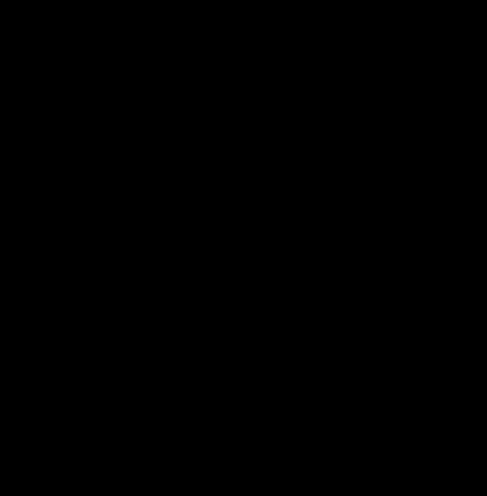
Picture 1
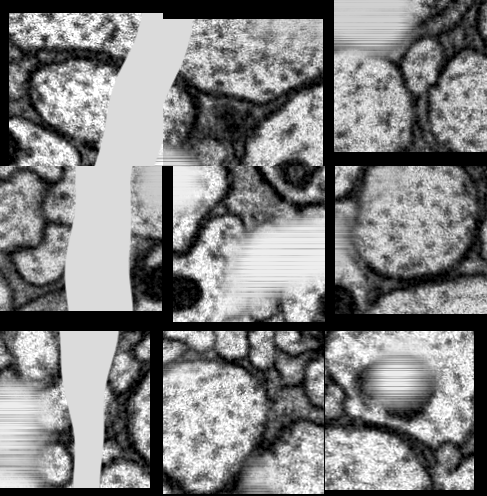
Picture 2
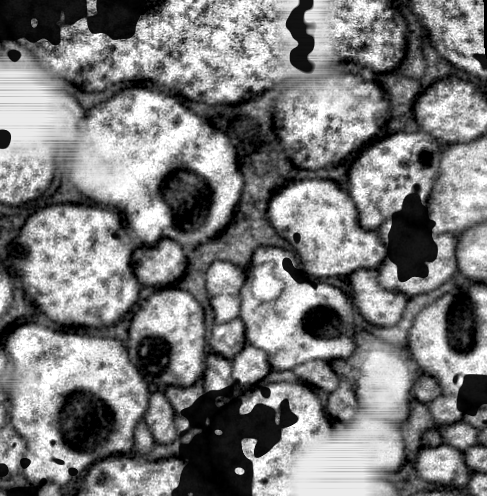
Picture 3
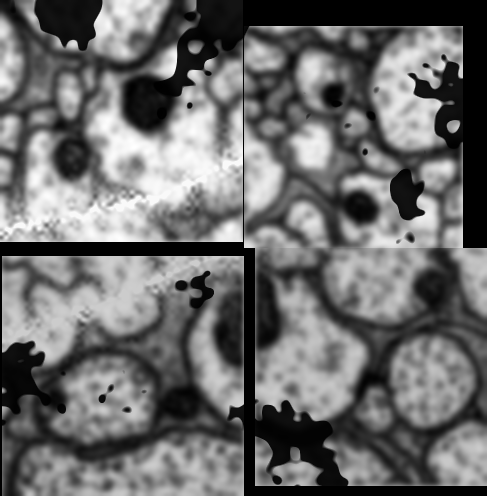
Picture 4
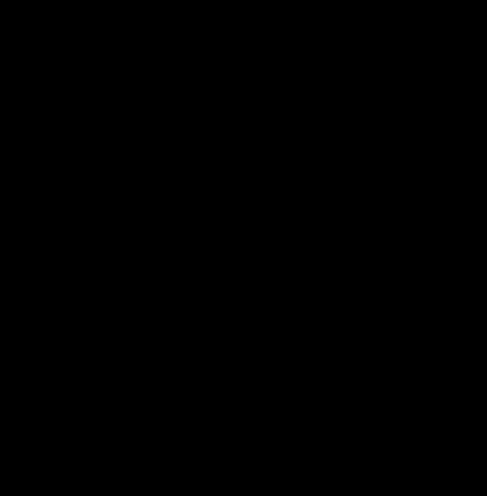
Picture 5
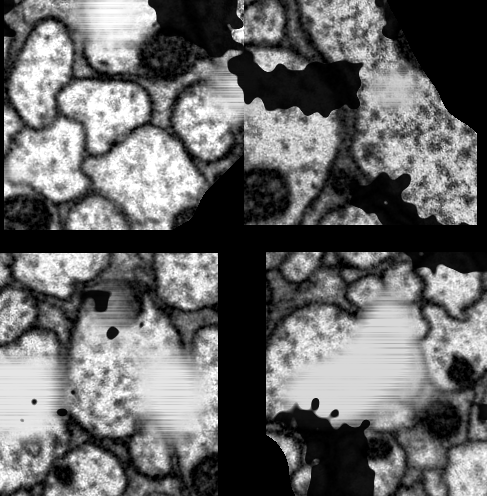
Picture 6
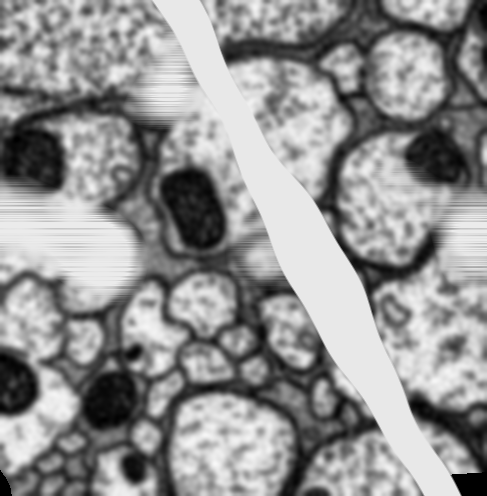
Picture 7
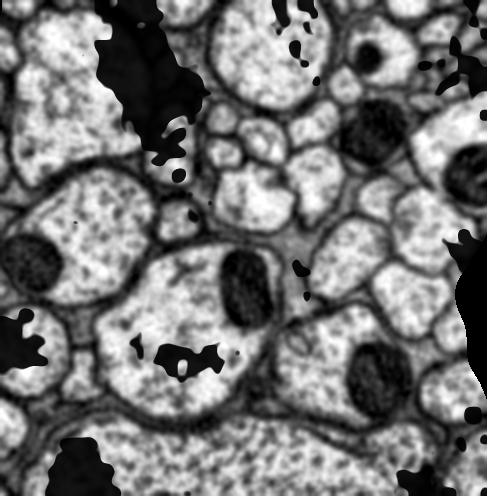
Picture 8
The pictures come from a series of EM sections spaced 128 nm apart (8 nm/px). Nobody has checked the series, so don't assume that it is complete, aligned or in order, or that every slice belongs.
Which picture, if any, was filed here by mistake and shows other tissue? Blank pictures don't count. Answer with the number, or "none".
none

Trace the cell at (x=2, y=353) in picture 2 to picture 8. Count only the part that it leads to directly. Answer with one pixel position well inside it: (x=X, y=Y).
(x=425, y=102)

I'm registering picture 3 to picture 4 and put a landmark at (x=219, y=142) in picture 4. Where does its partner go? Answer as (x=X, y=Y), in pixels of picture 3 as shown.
(x=9, y=395)

